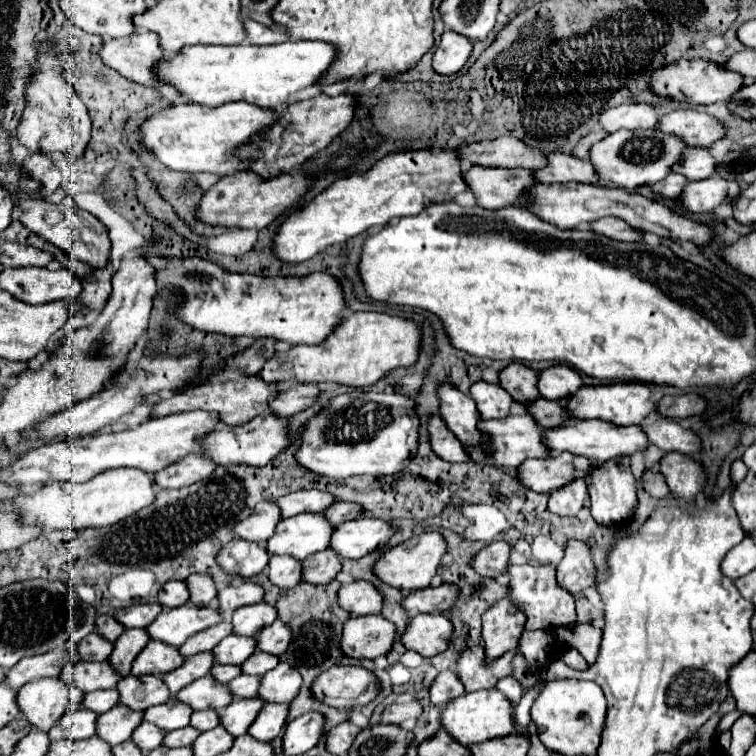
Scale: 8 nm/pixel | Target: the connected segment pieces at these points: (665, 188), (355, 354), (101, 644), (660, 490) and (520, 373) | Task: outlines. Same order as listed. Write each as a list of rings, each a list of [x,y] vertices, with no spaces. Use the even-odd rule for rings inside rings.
[[[670,173],[664,181],[660,181],[658,185],[652,185],[652,189],[654,189],[654,193],[660,193],[660,195],[670,197],[670,199],[676,199],[678,195],[682,195],[686,183],[688,183],[688,179],[682,177],[680,173]]]
[[[374,311],[350,313],[338,323],[338,329],[330,335],[330,341],[314,347],[296,345],[288,351],[276,353],[276,357],[266,361],[262,369],[262,379],[266,383],[336,381],[350,387],[368,387],[378,383],[382,377],[398,367],[414,367],[420,359],[420,341],[422,331],[412,319],[392,317]]]
[[[90,633],[88,637],[82,639],[82,643],[72,645],[70,649],[74,649],[74,653],[78,653],[78,657],[82,657],[82,661],[106,661],[110,657],[110,653],[114,643],[104,639],[100,633]]]
[[[652,469],[644,471],[644,475],[642,475],[642,487],[644,487],[644,491],[648,495],[658,497],[658,499],[664,499],[664,497],[670,495],[670,489],[666,485],[666,479],[664,479],[664,475],[660,471],[658,473],[654,473]]]
[[[514,361],[500,371],[500,385],[522,405],[532,405],[542,397],[536,387],[538,373],[520,361]]]

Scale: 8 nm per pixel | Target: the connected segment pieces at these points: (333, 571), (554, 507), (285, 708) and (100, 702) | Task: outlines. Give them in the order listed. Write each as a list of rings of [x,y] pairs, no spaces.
[[[326,549],[322,553],[314,553],[312,557],[302,561],[302,577],[314,585],[326,585],[336,579],[342,571],[342,559],[334,549]]]
[[[574,481],[566,489],[550,493],[548,509],[560,517],[574,517],[588,503],[588,487],[584,481]]]
[[[266,703],[264,709],[258,713],[254,725],[248,729],[248,733],[258,741],[272,741],[282,733],[288,713],[290,713],[288,703]]]
[[[104,689],[104,691],[86,693],[82,705],[84,705],[86,709],[92,709],[92,707],[116,707],[118,703],[120,703],[118,689]]]

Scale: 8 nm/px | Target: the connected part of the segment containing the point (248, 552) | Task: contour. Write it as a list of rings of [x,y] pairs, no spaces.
[[[238,537],[224,545],[218,553],[218,565],[232,575],[252,577],[262,573],[268,567],[268,563],[270,553],[264,549],[264,545],[256,545]]]

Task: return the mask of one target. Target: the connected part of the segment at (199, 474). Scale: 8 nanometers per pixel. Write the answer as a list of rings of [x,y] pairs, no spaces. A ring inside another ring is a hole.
[[[186,455],[182,461],[158,471],[154,475],[154,481],[160,489],[182,489],[192,483],[208,479],[216,467],[218,465],[206,455],[202,455],[202,457]]]

